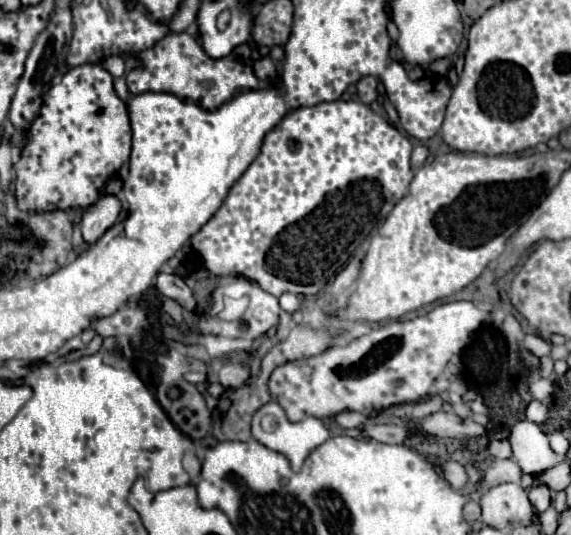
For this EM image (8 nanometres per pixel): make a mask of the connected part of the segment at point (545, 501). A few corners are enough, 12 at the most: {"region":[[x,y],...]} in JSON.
{"region":[[543,485],[529,489],[529,501],[537,511],[551,505],[549,489]]}

